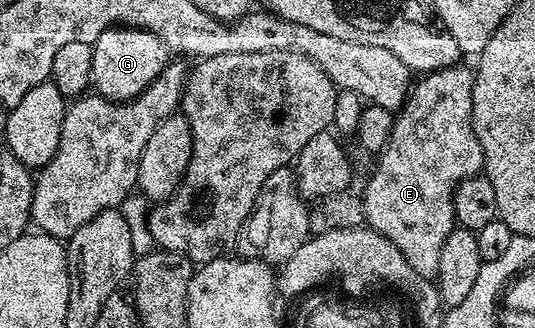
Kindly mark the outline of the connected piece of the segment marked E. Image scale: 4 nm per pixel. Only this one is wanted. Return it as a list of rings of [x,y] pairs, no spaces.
[[[463,66],[446,67],[424,74],[420,78],[423,80],[420,83],[418,80],[412,86],[411,94],[407,96],[406,103],[394,120],[387,144],[377,155],[379,164],[376,165],[367,188],[361,192],[366,226],[397,245],[416,276],[431,277],[436,274],[437,261],[441,261],[441,245],[445,245],[445,237],[449,237],[449,233],[457,226],[455,190],[462,179],[483,171],[483,150],[471,124],[475,76],[472,68]]]

